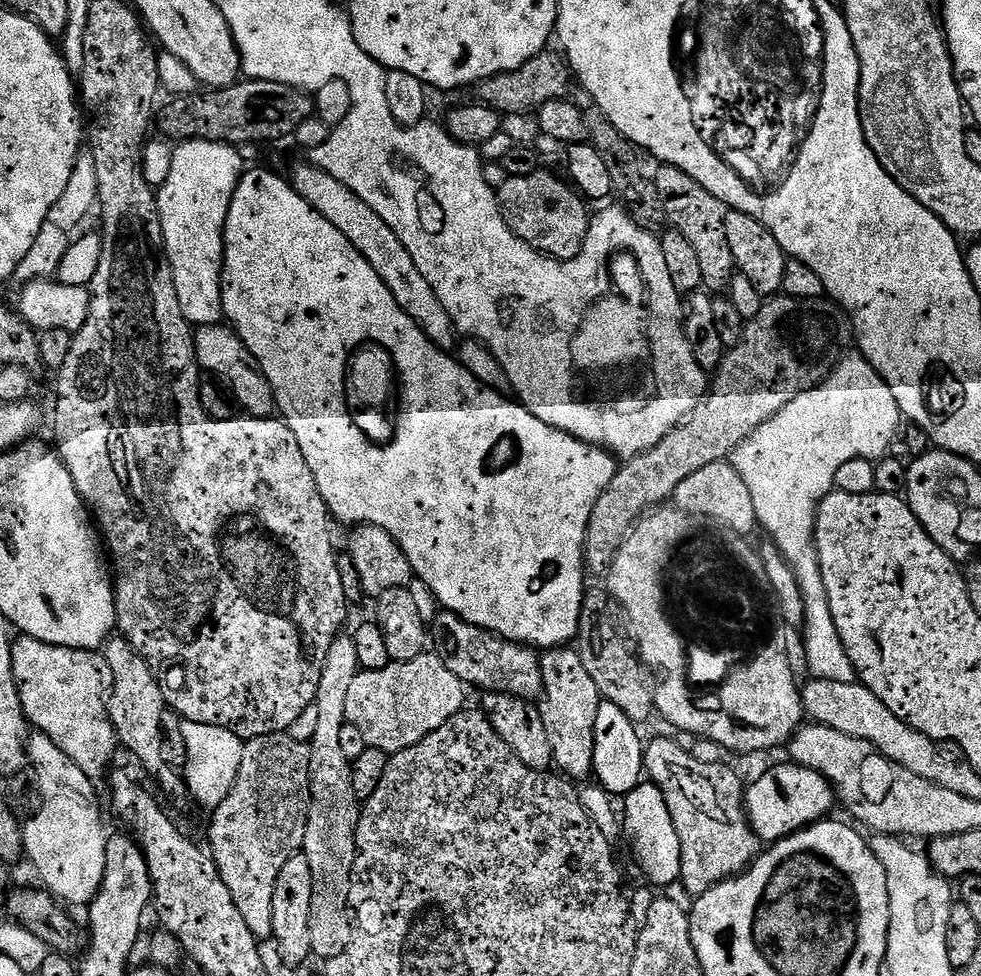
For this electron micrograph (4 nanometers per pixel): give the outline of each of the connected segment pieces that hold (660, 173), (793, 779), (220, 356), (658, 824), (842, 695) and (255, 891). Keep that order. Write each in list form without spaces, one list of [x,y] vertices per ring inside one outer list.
[[[671,166],[657,167],[654,179],[658,186],[658,198],[662,202],[665,221],[673,229],[681,232],[698,254],[701,267],[700,280],[709,293],[720,294],[729,287],[734,275],[734,265],[730,254],[730,242],[726,242],[726,222],[724,204],[714,194],[702,190],[690,174]]]
[[[795,762],[778,764],[745,789],[745,811],[755,834],[766,844],[791,836],[809,824],[819,823],[836,806],[835,789],[820,772]]]
[[[222,324],[201,325],[195,331],[194,338],[197,364],[203,371],[218,376],[229,384],[239,407],[247,415],[267,419],[275,413],[275,396],[269,380],[231,327]]]
[[[601,699],[595,718],[595,742],[593,750],[593,775],[597,783],[610,795],[628,794],[622,806],[623,835],[632,843],[636,864],[640,872],[652,884],[676,884],[682,870],[682,846],[678,830],[674,830],[674,818],[666,806],[666,798],[657,784],[643,782],[637,786],[645,771],[645,743],[640,738],[637,725],[614,702]]]
[[[816,677],[809,681],[803,683],[801,696],[805,713],[811,721],[851,737],[862,738],[874,745],[876,751],[890,758],[890,762],[906,766],[910,774],[918,774],[918,778],[926,778],[935,784],[941,783],[939,743],[902,722],[868,687],[859,682],[834,682]]]
[[[282,732],[260,735],[247,741],[242,754],[242,766],[238,766],[238,778],[234,778],[230,794],[226,794],[224,801],[211,813],[212,825],[208,828],[209,845],[207,844],[211,858],[222,882],[226,882],[226,890],[230,890],[234,898],[234,906],[242,910],[246,926],[250,926],[250,930],[260,942],[264,942],[264,939],[267,941],[272,935],[274,882],[278,880],[282,866],[286,866],[291,856],[297,855],[304,847],[308,805],[311,802],[309,749],[307,743],[295,741]]]

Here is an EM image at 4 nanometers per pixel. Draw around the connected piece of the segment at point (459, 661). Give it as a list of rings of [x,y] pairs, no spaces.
[[[442,610],[430,626],[432,648],[444,666],[469,687],[478,686],[484,692],[501,692],[519,700],[535,701],[543,693],[541,653],[526,644],[515,644],[494,632],[466,622],[450,611]]]

